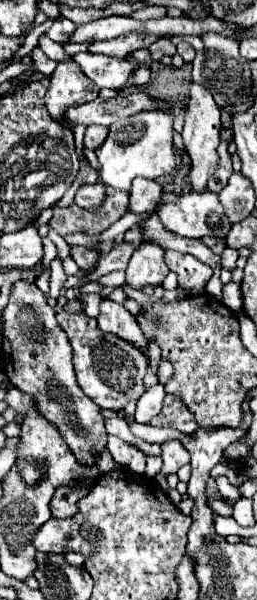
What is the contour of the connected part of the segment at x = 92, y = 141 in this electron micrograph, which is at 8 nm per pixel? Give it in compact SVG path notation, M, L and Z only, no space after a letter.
M90 125L90 127L86 129L86 135L84 135L84 147L96 151L98 145L102 145L102 141L106 141L106 137L108 137L108 127Z

